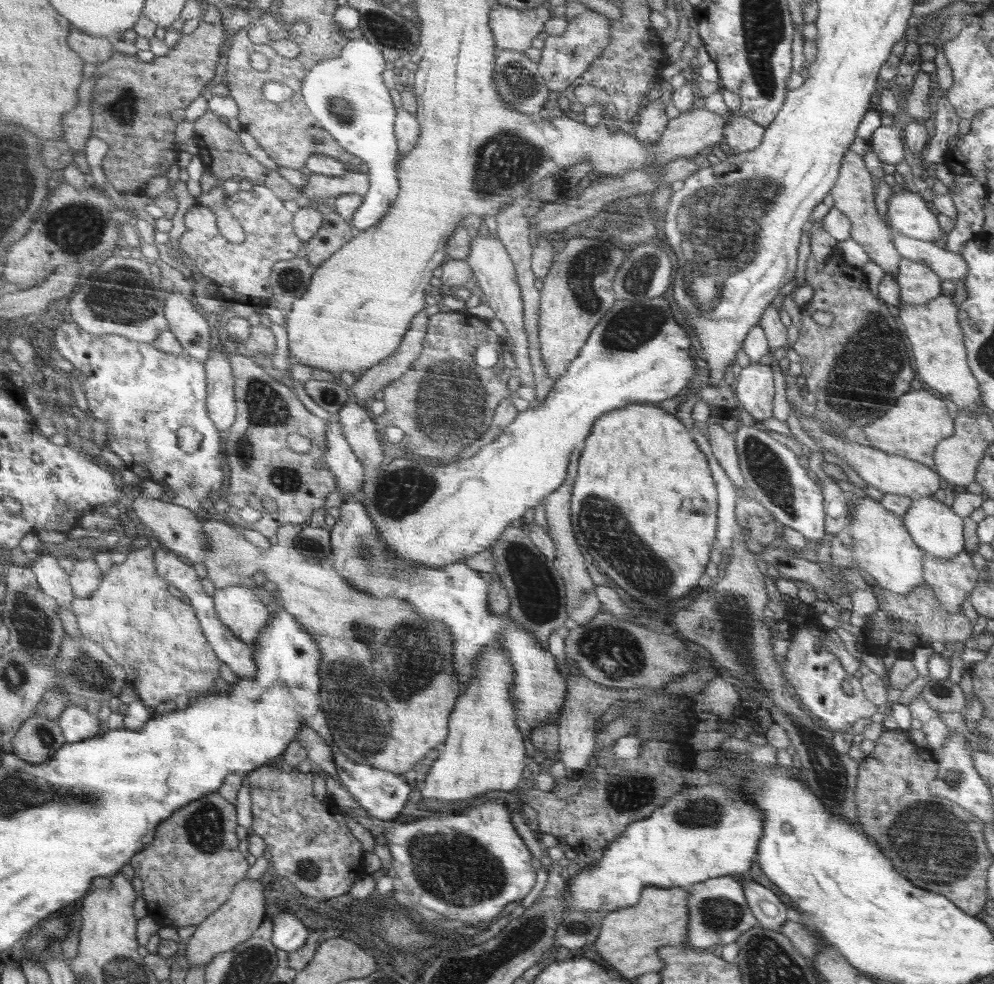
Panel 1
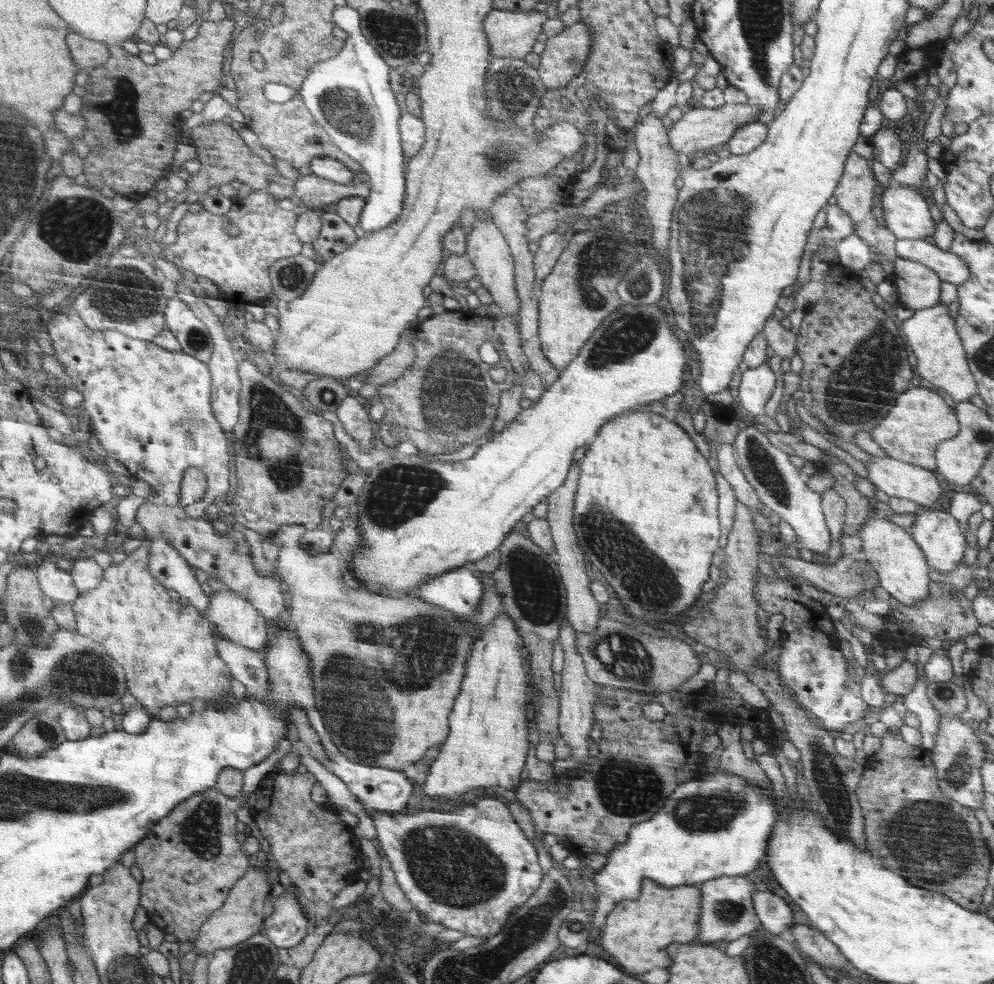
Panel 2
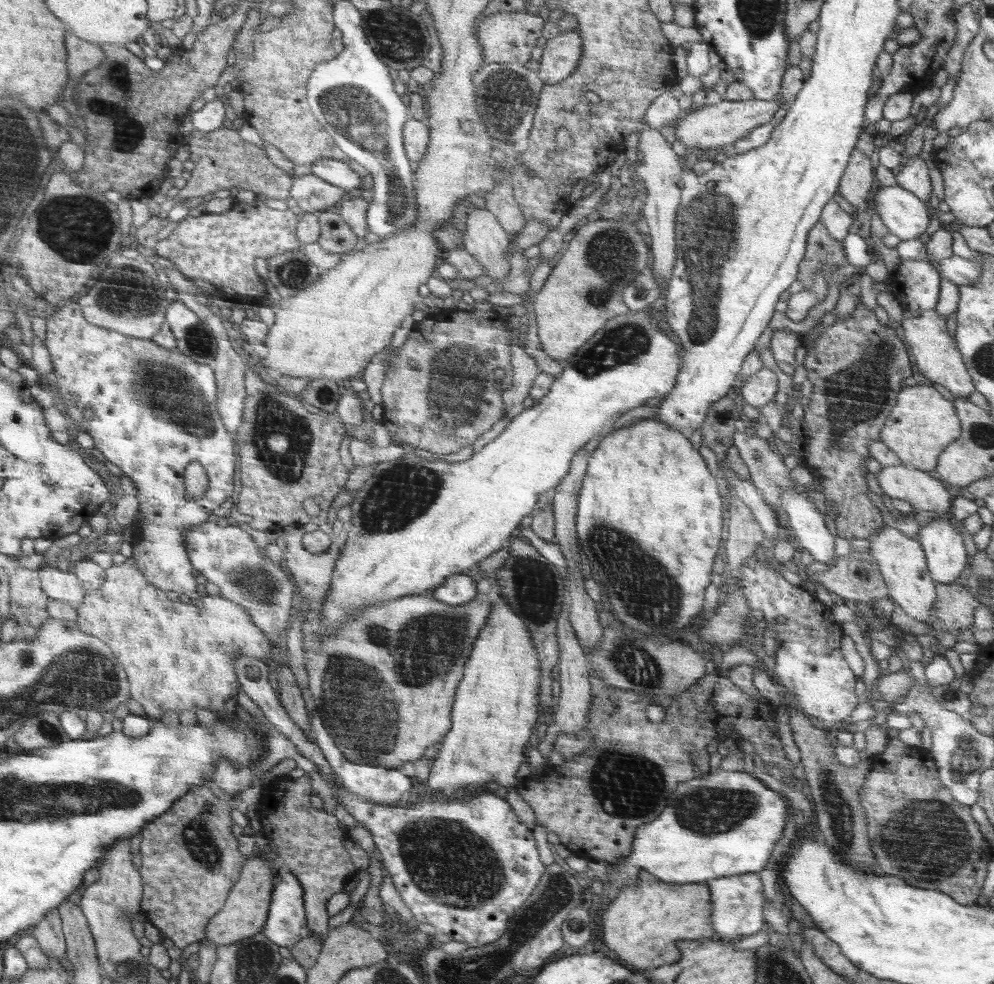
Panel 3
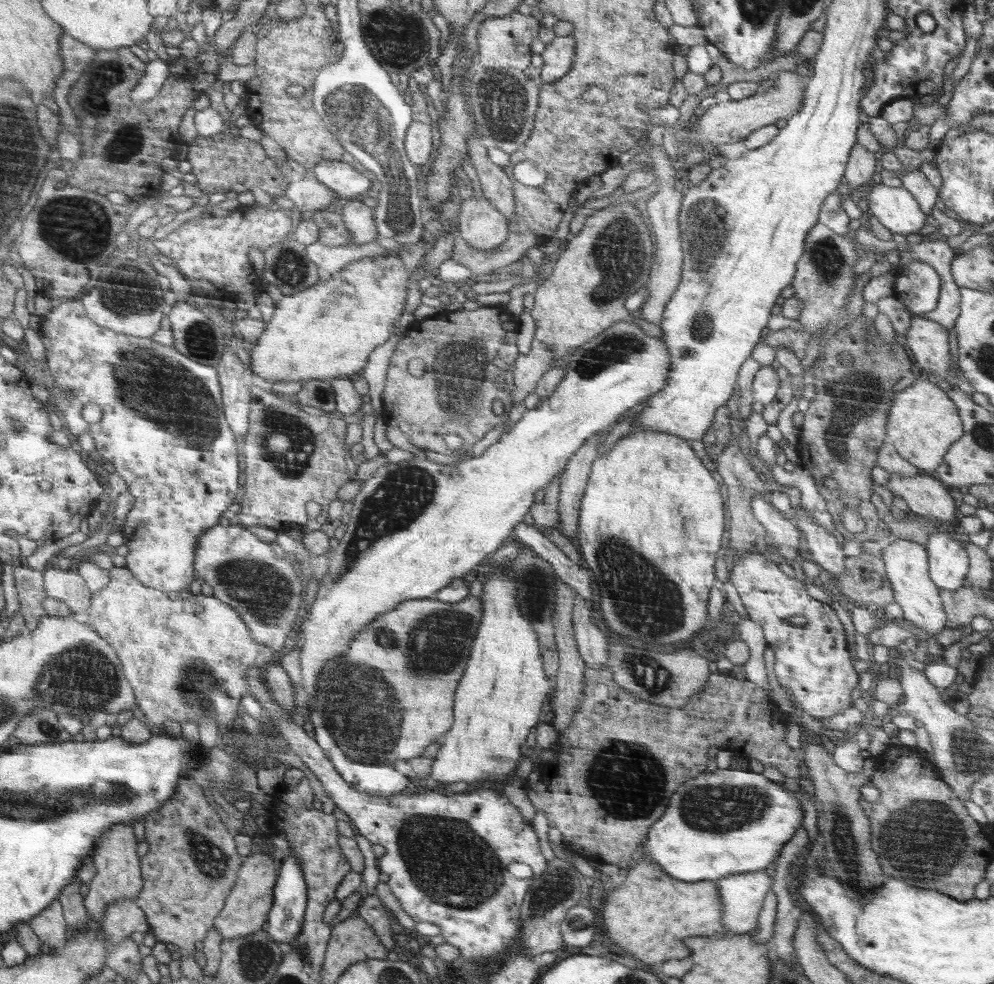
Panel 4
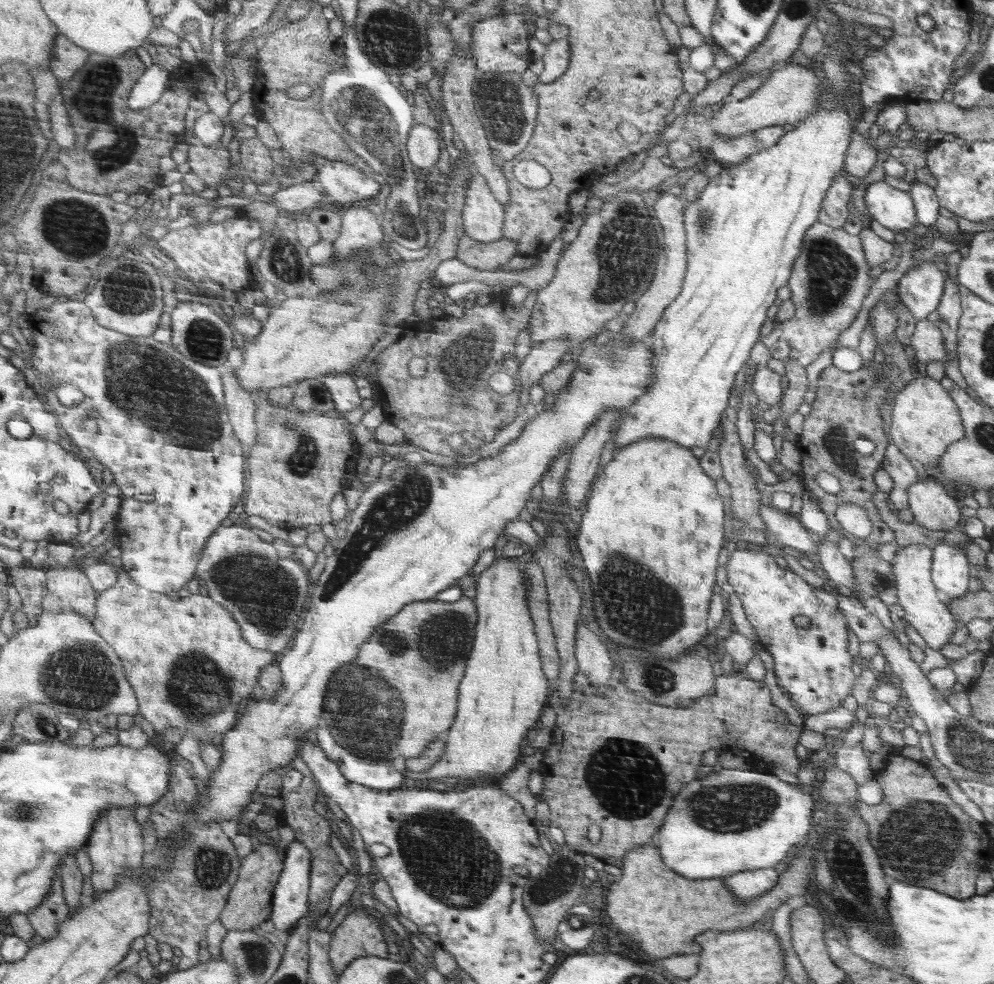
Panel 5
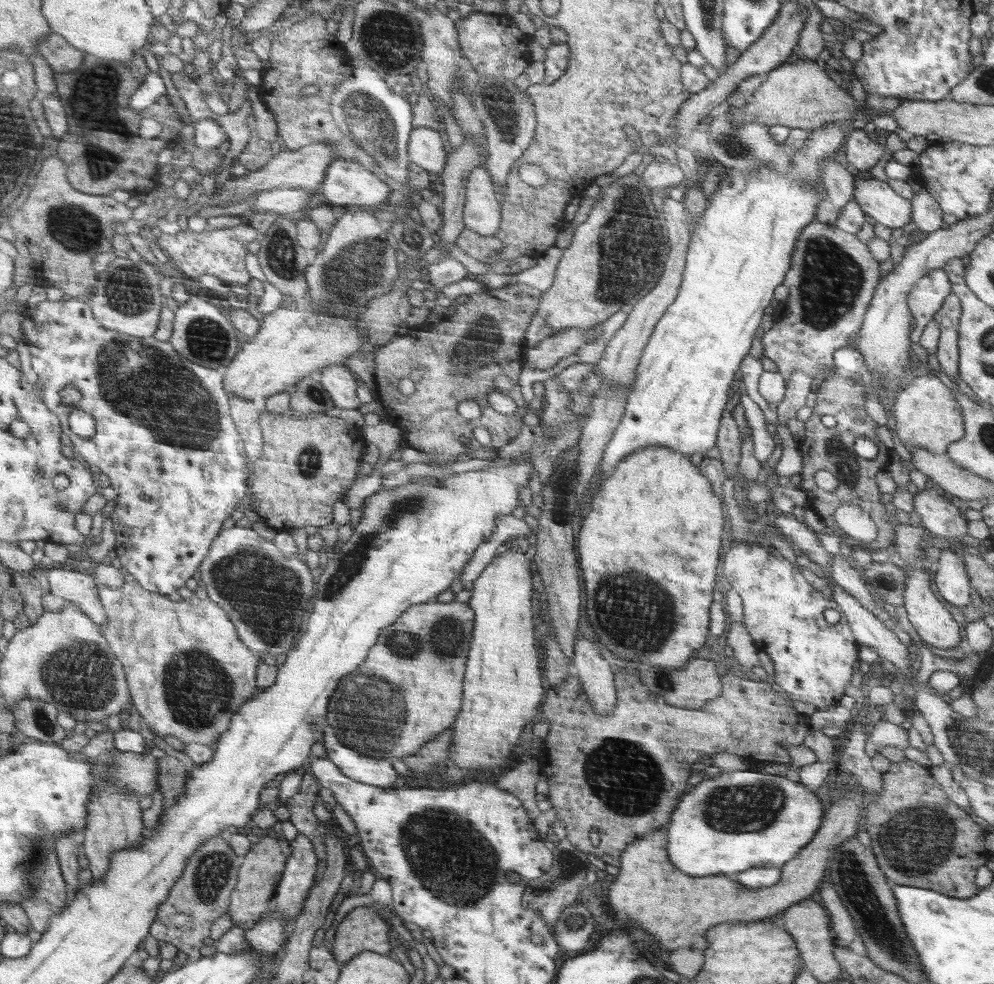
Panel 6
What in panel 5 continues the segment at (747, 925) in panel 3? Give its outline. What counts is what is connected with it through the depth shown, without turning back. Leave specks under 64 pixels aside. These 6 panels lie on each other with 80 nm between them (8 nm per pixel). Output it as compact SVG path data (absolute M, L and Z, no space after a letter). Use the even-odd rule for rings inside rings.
M760 868L750 872L738 872L724 880L735 899L739 903L747 903L774 888L779 880L779 874L774 868Z

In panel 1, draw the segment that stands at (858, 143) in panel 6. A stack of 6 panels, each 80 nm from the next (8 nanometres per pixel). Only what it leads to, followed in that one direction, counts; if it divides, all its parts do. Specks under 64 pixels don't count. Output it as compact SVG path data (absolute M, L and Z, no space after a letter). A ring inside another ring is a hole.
M852 151L845 153L837 183L834 184L833 191L830 192L834 199L833 206L840 209L850 219L851 238L864 248L869 260L882 268L886 274L896 278L901 262L901 254L897 252L897 248L893 244L889 224L886 224L880 215L877 214L874 203L874 184L876 180L866 170L865 162L862 158L863 156Z

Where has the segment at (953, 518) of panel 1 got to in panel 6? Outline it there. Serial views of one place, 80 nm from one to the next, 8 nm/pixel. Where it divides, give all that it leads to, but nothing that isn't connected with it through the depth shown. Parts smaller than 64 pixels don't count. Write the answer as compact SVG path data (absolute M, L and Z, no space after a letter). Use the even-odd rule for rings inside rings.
M943 549L934 572L934 585L938 595L960 614L961 608L970 605L970 580L965 561L954 551Z

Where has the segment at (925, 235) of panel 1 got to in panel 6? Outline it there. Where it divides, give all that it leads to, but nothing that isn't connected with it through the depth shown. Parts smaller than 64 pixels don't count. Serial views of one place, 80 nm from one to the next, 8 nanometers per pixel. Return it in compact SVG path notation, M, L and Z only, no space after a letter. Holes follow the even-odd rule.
M856 172L854 176L853 200L860 205L862 212L874 218L876 222L880 222L880 224L884 224L884 226L895 230L897 233L902 230L904 225L912 220L913 204L910 200L906 200L896 194L886 182L880 182L880 180L876 179L870 180L870 178L864 178L864 176L857 176Z

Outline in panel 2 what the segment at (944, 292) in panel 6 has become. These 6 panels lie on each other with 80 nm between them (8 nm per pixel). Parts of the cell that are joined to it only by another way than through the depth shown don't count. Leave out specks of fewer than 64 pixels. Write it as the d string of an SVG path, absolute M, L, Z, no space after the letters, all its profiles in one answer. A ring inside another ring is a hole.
M898 257L894 262L895 270L892 273L892 281L896 290L898 291L897 302L905 308L911 308L912 310L923 310L924 308L930 308L935 304L942 304L942 282L941 279L931 269L929 265L925 265L915 260L908 260Z

